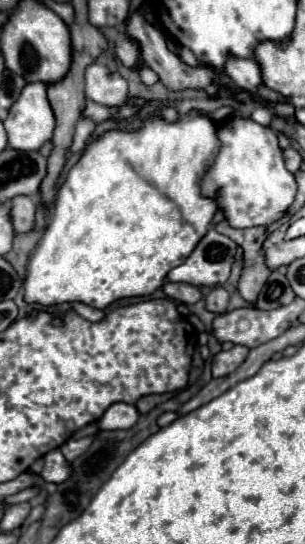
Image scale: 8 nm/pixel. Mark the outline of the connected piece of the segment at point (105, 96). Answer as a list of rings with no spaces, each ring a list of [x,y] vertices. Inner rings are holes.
[[[92,63],[86,69],[84,93],[86,93],[86,99],[98,105],[118,107],[128,99],[128,85],[118,73],[110,73],[106,65]]]

